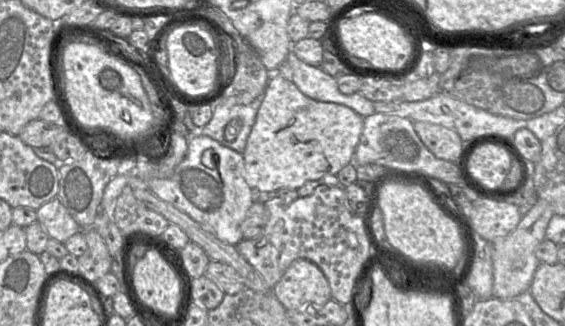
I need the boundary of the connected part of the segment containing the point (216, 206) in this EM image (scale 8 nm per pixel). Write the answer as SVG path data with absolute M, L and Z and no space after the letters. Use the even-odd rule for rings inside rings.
M201 133L194 134L189 141L186 157L176 167L172 177L151 179L148 181L148 189L161 200L172 204L202 226L211 229L222 242L237 245L243 240L240 225L248 209L254 203L254 191L244 179L244 160L241 153Z

